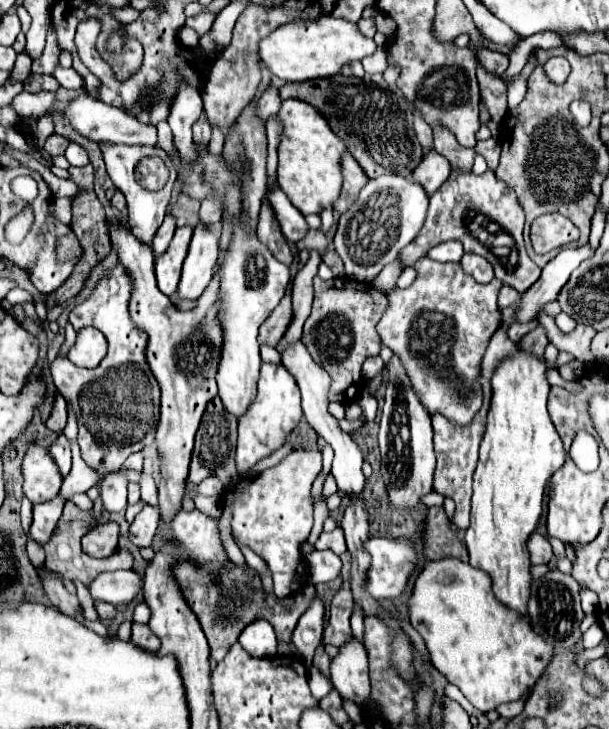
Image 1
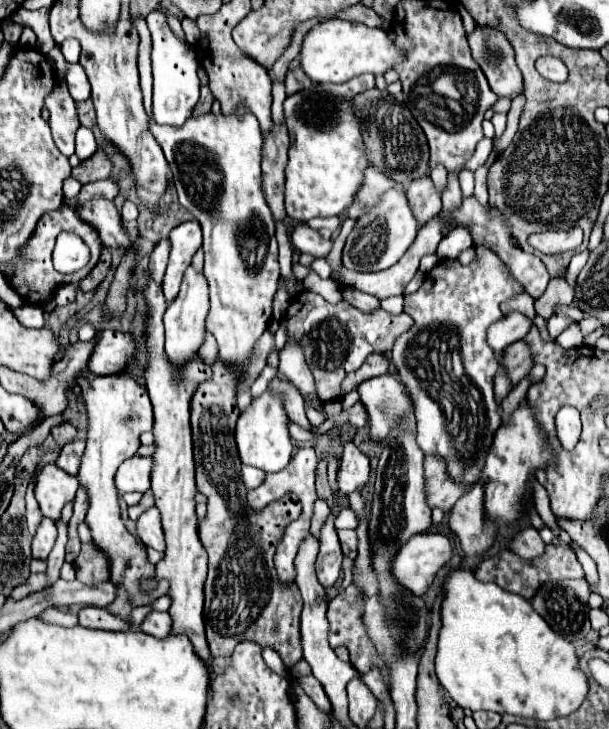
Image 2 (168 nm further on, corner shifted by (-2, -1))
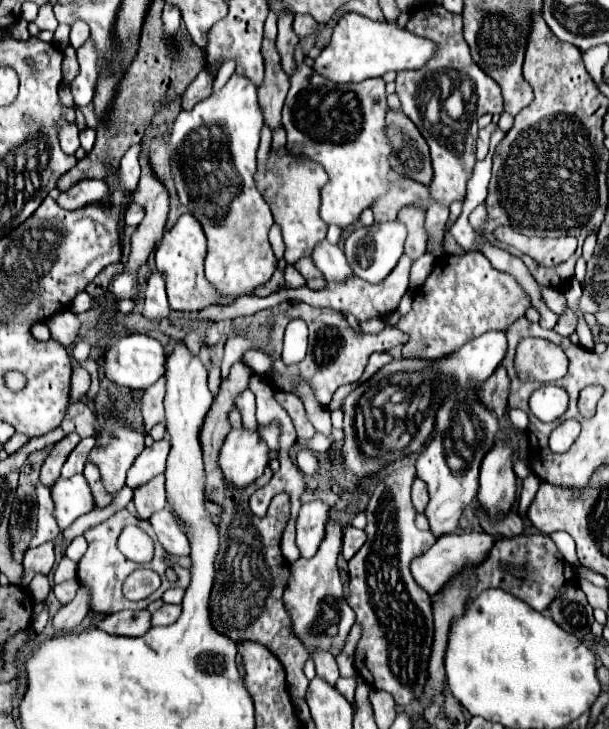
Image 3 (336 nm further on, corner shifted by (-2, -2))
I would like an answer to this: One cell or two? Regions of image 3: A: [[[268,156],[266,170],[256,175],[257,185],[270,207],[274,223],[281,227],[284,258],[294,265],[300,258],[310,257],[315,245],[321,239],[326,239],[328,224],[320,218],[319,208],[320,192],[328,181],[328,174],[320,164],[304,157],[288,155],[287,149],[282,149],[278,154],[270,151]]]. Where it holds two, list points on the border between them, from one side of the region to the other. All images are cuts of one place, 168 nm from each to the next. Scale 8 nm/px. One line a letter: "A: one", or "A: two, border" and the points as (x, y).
A: one

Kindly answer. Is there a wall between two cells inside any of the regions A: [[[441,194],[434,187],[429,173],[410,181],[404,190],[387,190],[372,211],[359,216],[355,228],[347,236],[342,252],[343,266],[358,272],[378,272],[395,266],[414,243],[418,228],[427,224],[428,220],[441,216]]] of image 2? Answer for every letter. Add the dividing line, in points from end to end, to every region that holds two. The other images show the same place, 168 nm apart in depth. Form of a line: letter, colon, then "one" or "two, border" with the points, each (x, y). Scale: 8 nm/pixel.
A: two, border (405, 189), (407, 203), (418, 227)

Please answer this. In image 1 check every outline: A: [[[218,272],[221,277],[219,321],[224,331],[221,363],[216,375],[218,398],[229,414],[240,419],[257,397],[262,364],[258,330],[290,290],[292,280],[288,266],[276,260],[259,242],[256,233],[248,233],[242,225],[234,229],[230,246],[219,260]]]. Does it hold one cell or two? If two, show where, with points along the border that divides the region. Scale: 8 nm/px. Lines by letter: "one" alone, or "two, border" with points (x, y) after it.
A: one

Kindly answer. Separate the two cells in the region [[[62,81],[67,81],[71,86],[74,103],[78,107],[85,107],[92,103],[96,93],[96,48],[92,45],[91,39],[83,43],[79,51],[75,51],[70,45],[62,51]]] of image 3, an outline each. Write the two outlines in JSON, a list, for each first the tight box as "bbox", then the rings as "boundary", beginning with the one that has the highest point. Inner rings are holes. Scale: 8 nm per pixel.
[{"bbox":[70,39,97,107],"boundary":[[[91,39],[83,43],[79,51],[76,51],[78,57],[79,71],[70,82],[71,92],[74,103],[78,107],[85,107],[92,103],[96,93],[97,75],[96,75],[96,48],[92,45]]]},{"bbox":[62,45,79,84],"boundary":[[[70,45],[65,48],[65,51],[62,51],[62,54],[62,81],[67,81],[70,84],[79,71],[78,57]]]}]

